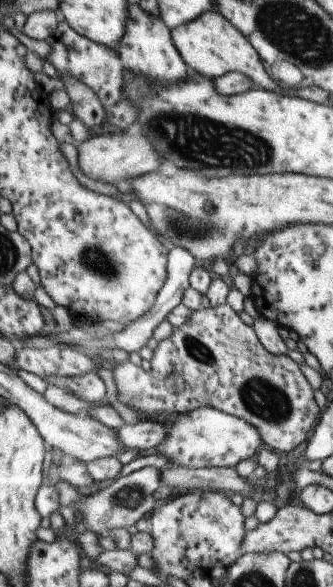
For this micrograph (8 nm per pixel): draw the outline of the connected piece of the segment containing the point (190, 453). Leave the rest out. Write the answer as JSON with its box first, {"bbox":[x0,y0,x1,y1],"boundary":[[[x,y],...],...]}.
{"bbox":[135,406,263,470],"boundary":[[[207,406],[166,417],[144,416],[140,410],[135,411],[140,421],[156,420],[164,424],[166,438],[156,446],[156,450],[178,467],[194,470],[208,467],[234,469],[239,462],[255,458],[256,450],[263,443],[258,430],[248,422]]]}

